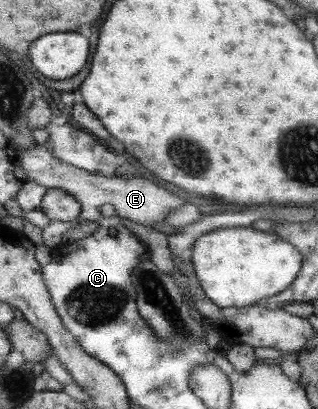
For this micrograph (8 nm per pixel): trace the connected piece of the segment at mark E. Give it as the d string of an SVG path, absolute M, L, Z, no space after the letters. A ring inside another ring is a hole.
M38 144L30 150L20 150L19 159L24 161L23 167L31 182L49 188L64 189L74 194L82 202L82 215L75 223L97 220L100 217L98 212L100 206L104 203L111 203L115 207L116 215L123 220L152 227L155 223L162 223L170 210L186 204L188 201L188 199L182 199L179 195L150 183L148 179L140 179L140 177L132 177L131 179L106 178L100 174L90 173L86 169L64 162L50 149L46 149L46 144Z

